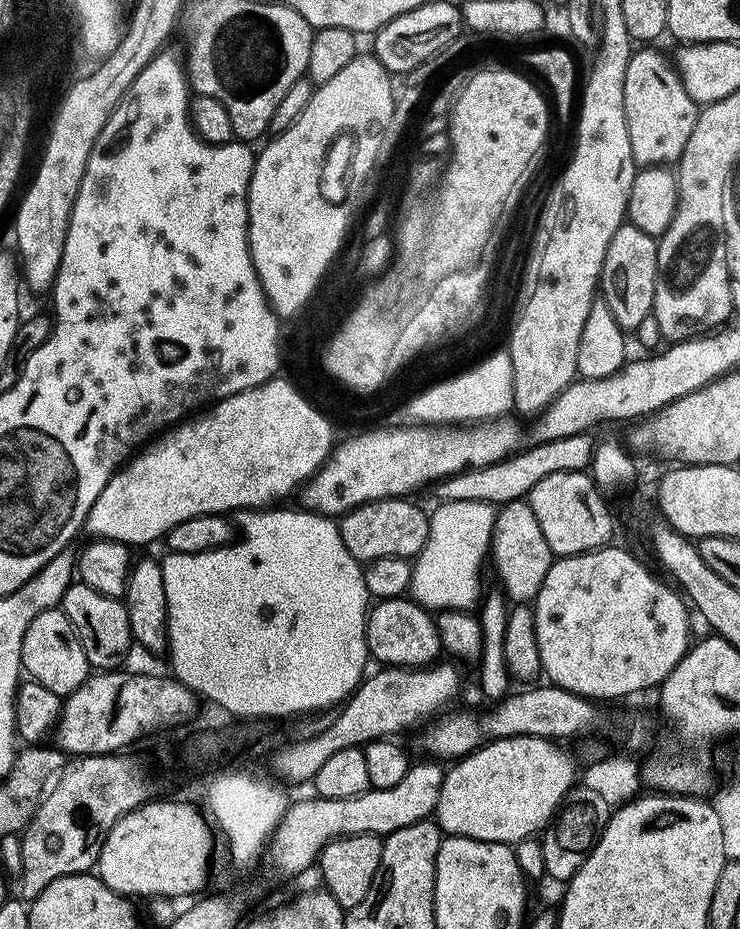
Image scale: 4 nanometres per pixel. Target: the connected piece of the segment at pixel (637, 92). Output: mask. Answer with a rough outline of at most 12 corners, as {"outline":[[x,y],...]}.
{"outline":[[652,46],[626,70],[641,169],[679,165],[702,108]]}

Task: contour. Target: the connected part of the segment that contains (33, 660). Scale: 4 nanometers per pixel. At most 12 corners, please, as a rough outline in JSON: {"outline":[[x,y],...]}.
{"outline":[[62,610],[30,622],[23,671],[62,698],[90,677]]}

